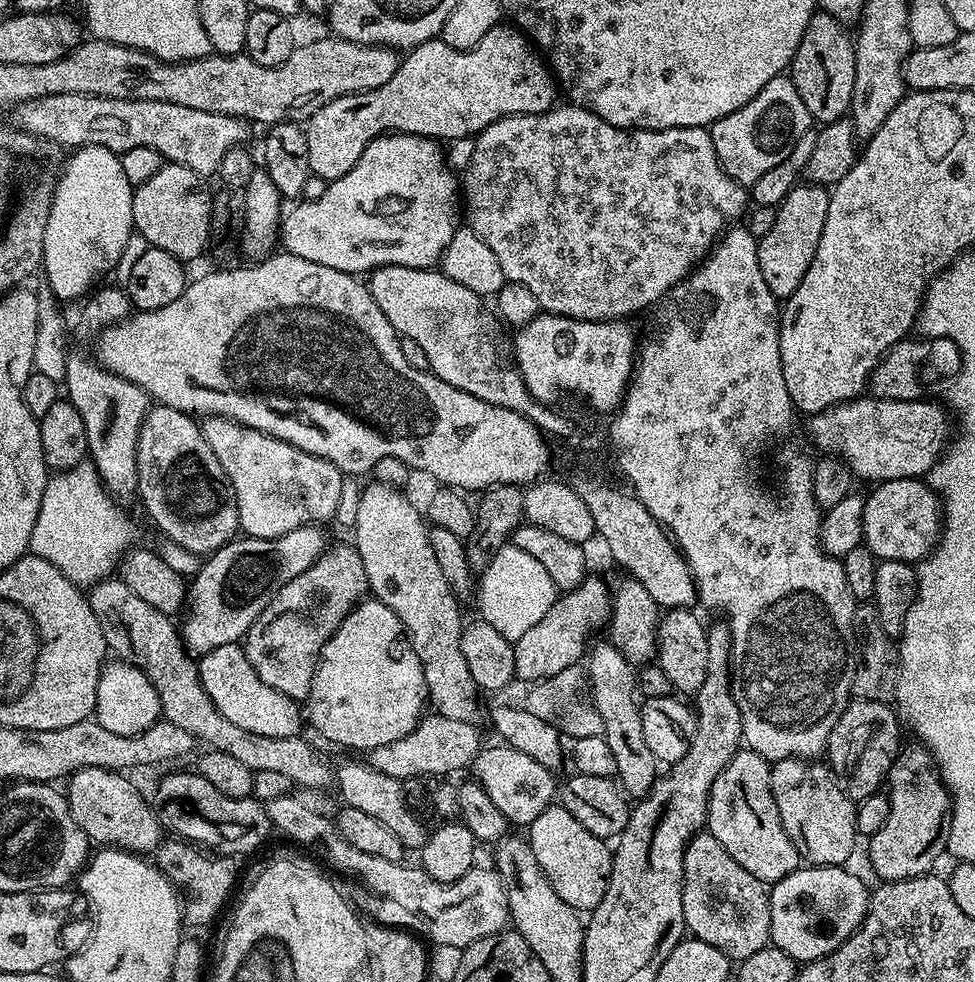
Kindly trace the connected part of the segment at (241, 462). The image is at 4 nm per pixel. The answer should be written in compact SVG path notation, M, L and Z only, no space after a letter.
M225 416L207 417L200 424L200 432L206 438L206 446L210 446L218 462L222 462L222 470L238 506L239 531L244 536L267 540L278 538L282 534L290 534L290 530L305 528L308 524L323 525L323 520L330 519L339 510L340 499L344 496L345 477L326 458L298 450L298 446L290 446L290 442L282 442L270 434L247 428Z

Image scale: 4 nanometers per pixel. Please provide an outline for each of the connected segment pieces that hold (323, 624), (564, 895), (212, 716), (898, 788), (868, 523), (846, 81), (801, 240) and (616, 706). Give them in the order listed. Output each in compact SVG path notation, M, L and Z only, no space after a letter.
M351 543L336 544L325 547L318 559L309 568L302 570L298 578L290 578L282 590L262 610L262 614L254 622L247 636L242 641L244 652L250 658L250 666L274 690L286 694L297 702L307 701L310 694L312 679L316 673L316 665L320 658L320 651L326 646L326 642L338 630L338 626L346 619L349 612L365 599L369 591L366 570L362 566L362 558L356 553Z
M554 802L546 810L542 810L542 814L538 814L538 818L527 825L526 839L534 850L534 858L538 858L542 874L546 874L550 886L554 886L554 894L558 894L558 898L562 898L566 906L575 908L581 914L588 914L598 906L598 902L602 902L602 894L606 894L606 886L612 873L613 849L605 841L590 834L590 830L586 830L586 826L582 826L582 822L578 822L578 818L574 818L574 814L570 814L570 810L566 810L563 804Z
M117 577L99 580L86 592L90 610L94 610L94 618L98 618L98 626L102 626L102 634L106 638L109 649L119 659L142 669L150 678L154 690L160 699L160 710L163 719L174 722L174 726L189 731L190 735L211 751L230 754L243 762L252 772L258 770L278 770L290 778L293 786L300 784L304 788L333 787L334 772L328 764L300 736L290 738L266 738L266 734L250 734L250 730L242 730L242 726L222 718L222 714L210 702L210 694L202 686L199 663L193 653L184 646L181 629L176 628L173 617L162 614L150 606L150 602L142 602L138 594L126 586Z
M912 742L912 745L901 747L900 754L892 764L892 769L888 771L886 781L886 795L890 802L890 818L882 825L882 830L878 830L867 841L868 860L872 863L872 868L881 877L881 881L905 880L922 876L933 871L936 859L945 853L948 846L948 828L952 825L950 815L950 797L948 788L940 779L939 772L934 767L931 752L919 742Z
M898 478L882 480L875 485L872 493L867 493L862 514L864 527L863 547L869 548L881 560L906 560L919 562L936 547L942 531L942 505L935 492L928 487L923 479Z
M817 11L809 15L806 30L801 34L798 50L792 54L790 79L802 106L817 125L843 120L849 115L854 94L856 46L849 29L830 14Z
M798 182L786 194L786 198L776 208L774 226L759 237L756 253L758 270L766 278L766 286L778 298L786 298L798 290L798 282L806 278L806 270L814 262L818 250L818 238L822 238L822 226L826 226L826 210L830 206L830 192L823 184Z
M609 642L603 644L593 643L586 656L587 683L590 685L590 699L602 716L605 727L604 737L610 750L614 754L614 762L618 762L616 776L618 783L625 793L632 798L643 798L651 792L658 779L658 762L642 734L642 718L640 717L640 704L638 703L638 672L634 665Z

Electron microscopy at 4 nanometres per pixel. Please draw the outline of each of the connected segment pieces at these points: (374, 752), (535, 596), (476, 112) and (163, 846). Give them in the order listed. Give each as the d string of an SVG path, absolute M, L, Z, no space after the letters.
M439 714L425 715L406 738L398 738L386 746L378 746L367 753L366 762L374 766L374 770L382 770L382 774L390 774L390 778L401 782L428 776L444 778L447 772L460 772L469 767L472 759L480 753L482 741L475 723L467 720L455 720Z
M511 546L495 549L492 561L481 576L484 577L478 580L479 619L494 626L498 634L511 641L537 624L558 595L558 589L545 568L535 558L530 558L530 554Z
M501 22L486 30L482 42L478 42L475 48L455 48L442 38L427 40L411 49L401 59L398 70L394 70L394 78L390 78L390 82L385 82L374 90L334 98L334 102L326 102L326 106L322 106L313 116L308 117L306 135L311 175L321 176L324 182L342 178L342 174L354 170L358 158L362 158L362 150L366 150L369 142L376 136L391 132L427 136L428 139L437 142L475 138L482 130L486 130L486 126L490 126L490 122L498 122L498 118L514 114L548 112L557 103L556 92L558 96L553 73L542 59L541 53L523 31L511 23Z
M179 838L165 839L156 847L154 863L173 888L182 893L182 920L185 925L200 928L208 924L224 908L236 884L237 861L231 856L213 854Z

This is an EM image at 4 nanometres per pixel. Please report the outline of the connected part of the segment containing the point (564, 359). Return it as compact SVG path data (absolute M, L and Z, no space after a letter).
M541 311L539 316L515 329L514 339L511 341L515 365L519 368L526 390L534 399L547 406L552 404L551 400L559 392L569 392L570 395L585 400L596 412L615 413L624 399L624 393L628 391L628 381L632 378L638 355L638 339L636 340L628 324L631 323L624 318L579 320Z

